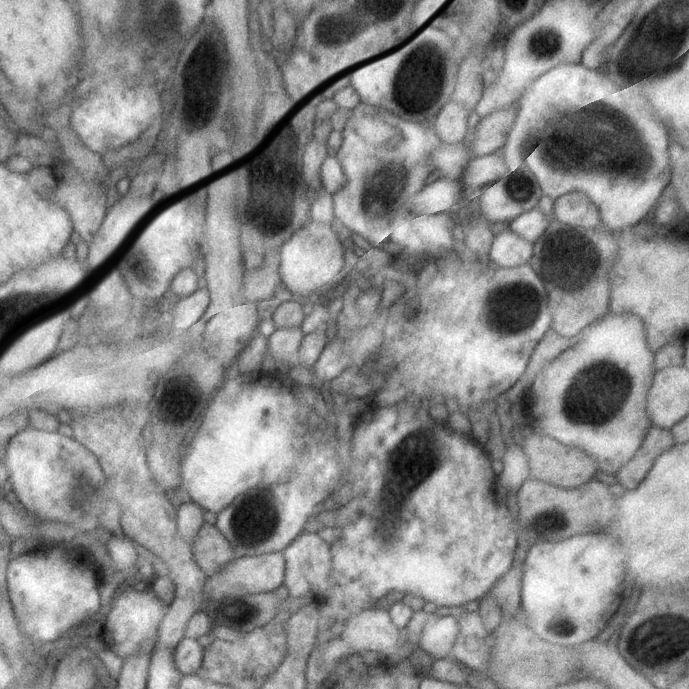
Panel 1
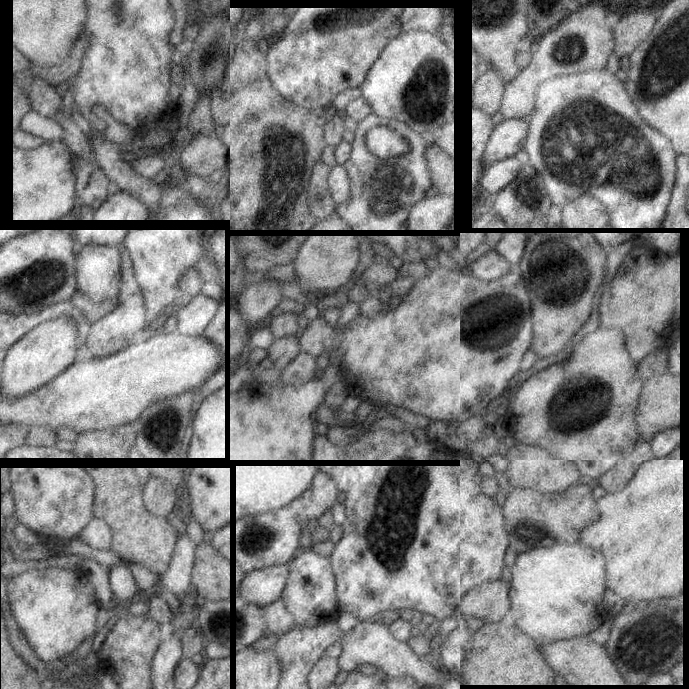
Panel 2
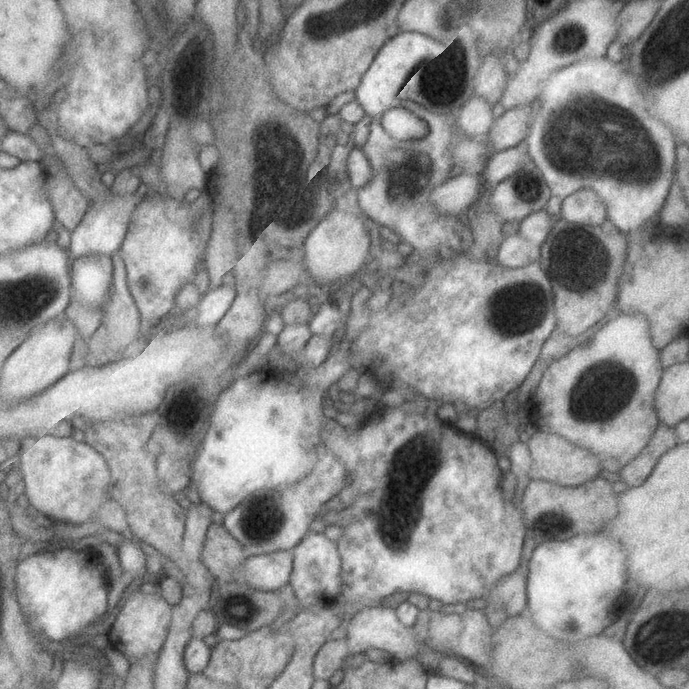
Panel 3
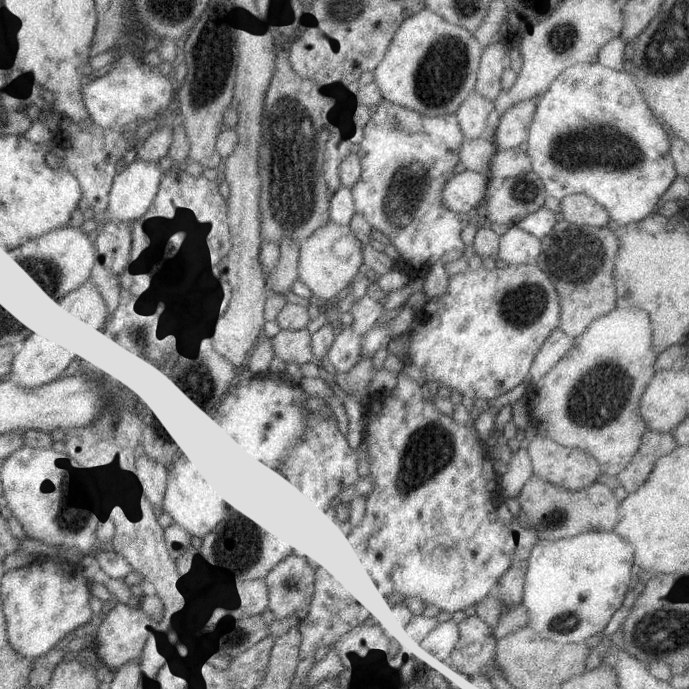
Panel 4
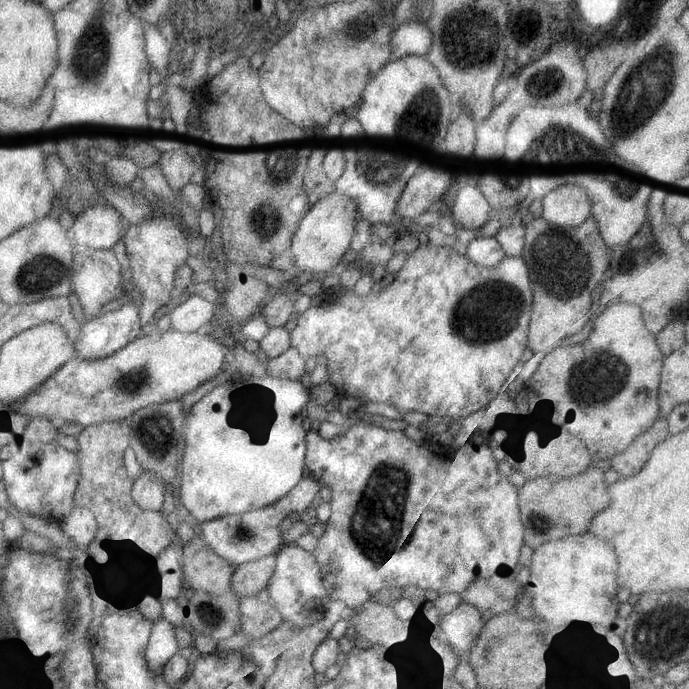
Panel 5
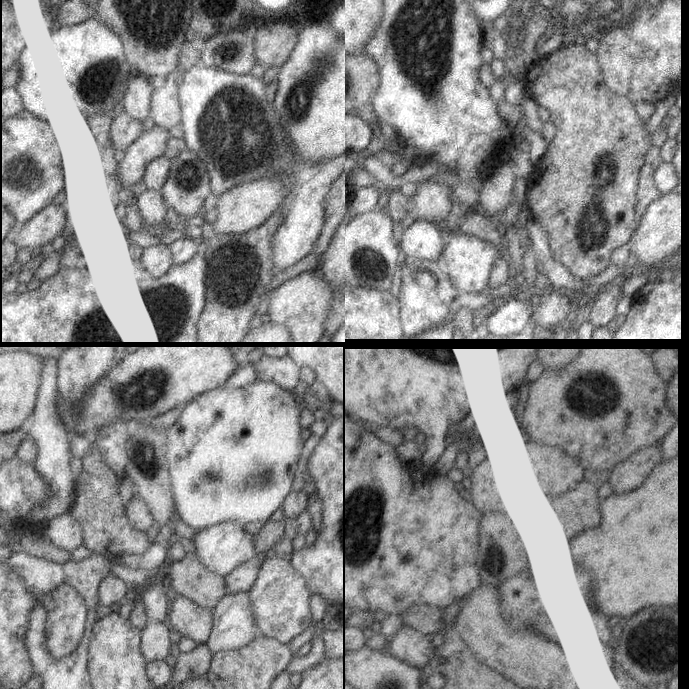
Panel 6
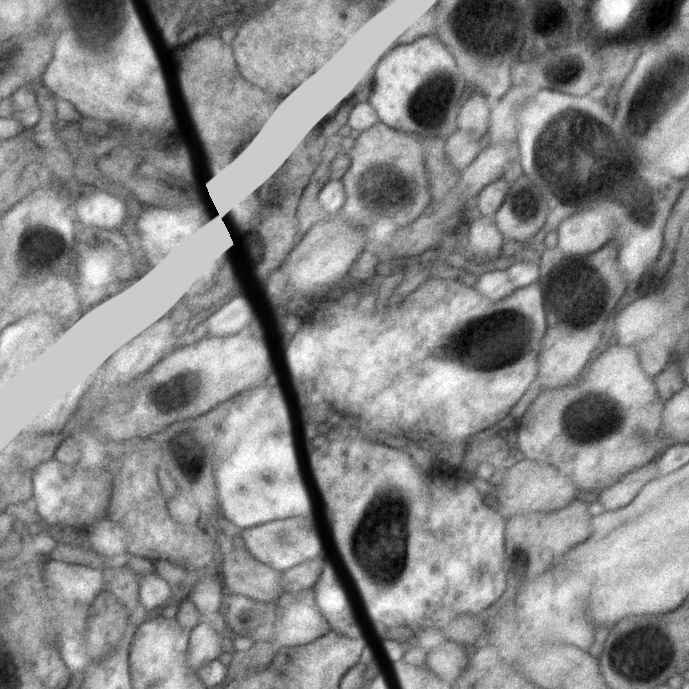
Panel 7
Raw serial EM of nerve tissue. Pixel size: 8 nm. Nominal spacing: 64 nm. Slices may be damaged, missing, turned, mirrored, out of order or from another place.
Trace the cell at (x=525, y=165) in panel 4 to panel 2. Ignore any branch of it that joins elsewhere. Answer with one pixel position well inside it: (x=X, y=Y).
(x=498, y=176)

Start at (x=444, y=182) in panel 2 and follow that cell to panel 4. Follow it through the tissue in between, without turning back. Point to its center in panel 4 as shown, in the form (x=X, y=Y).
(x=476, y=154)

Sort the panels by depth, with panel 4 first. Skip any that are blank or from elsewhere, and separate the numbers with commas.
4, 1, 3, 2, 5, 7, 6

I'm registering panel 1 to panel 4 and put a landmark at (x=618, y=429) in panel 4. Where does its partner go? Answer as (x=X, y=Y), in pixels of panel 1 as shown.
(x=619, y=425)

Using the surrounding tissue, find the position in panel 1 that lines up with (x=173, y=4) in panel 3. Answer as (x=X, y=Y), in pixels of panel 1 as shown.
(x=182, y=6)

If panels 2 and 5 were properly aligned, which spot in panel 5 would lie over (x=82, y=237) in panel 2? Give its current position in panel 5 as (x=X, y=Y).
(x=79, y=238)

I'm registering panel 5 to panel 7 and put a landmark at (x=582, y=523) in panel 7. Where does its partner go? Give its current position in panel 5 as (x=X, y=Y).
(x=596, y=492)

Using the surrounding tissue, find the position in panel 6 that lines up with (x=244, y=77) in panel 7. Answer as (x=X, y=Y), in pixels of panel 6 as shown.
(x=608, y=82)

